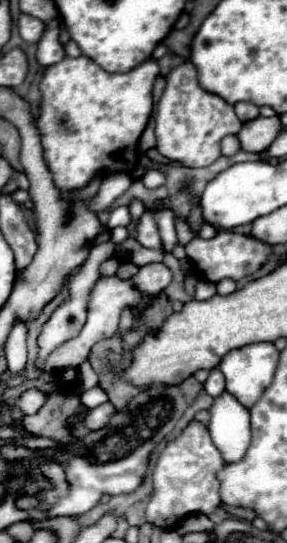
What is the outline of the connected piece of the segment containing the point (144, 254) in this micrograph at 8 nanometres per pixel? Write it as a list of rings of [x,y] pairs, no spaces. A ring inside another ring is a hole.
[[[130,236],[130,238],[126,238],[124,242],[116,244],[114,256],[116,256],[118,260],[130,260],[130,262],[134,262],[136,266],[146,266],[146,264],[150,264],[150,262],[162,262],[164,250],[144,248],[144,246],[140,246],[140,244]]]

